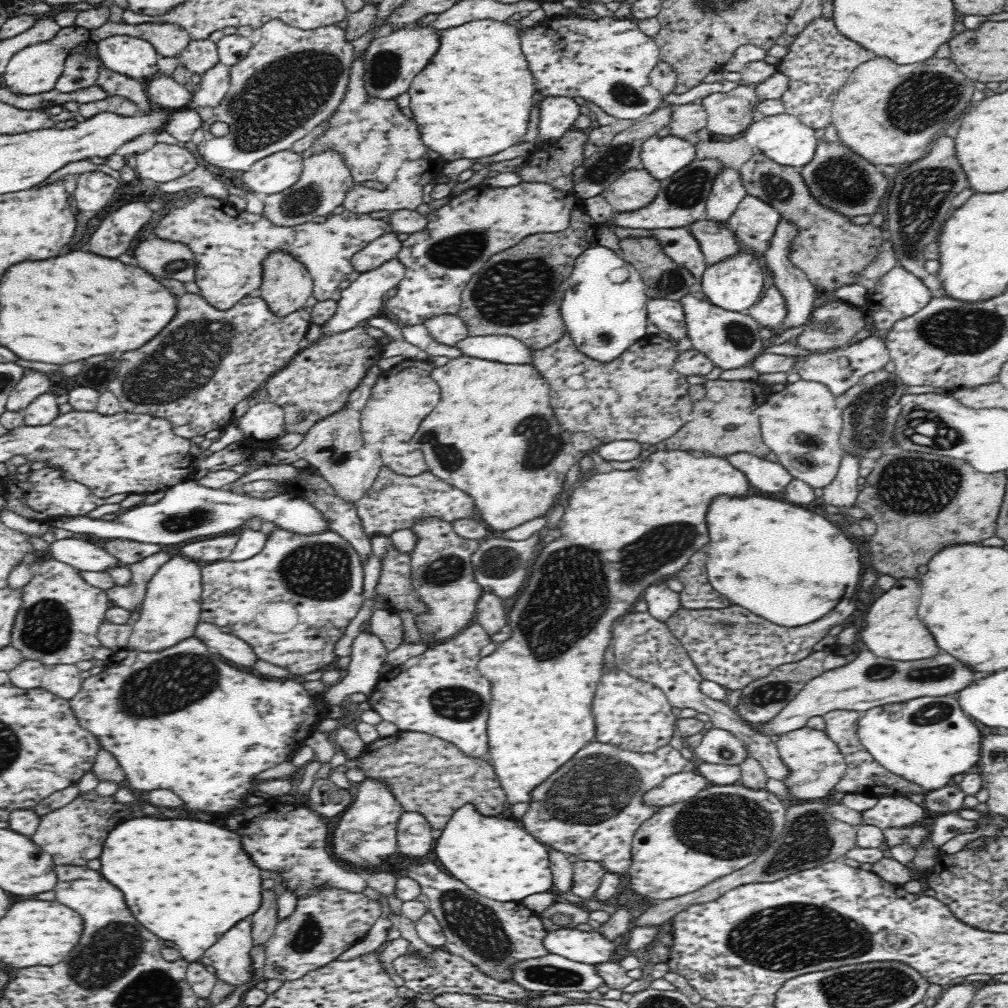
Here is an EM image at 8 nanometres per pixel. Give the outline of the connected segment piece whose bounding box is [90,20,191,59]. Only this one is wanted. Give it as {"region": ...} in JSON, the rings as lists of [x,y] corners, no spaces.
{"region":[[[106,21],[100,28],[90,30],[90,42],[96,44],[109,36],[124,35],[141,38],[150,43],[164,58],[179,58],[191,41],[190,35],[175,24],[124,24]]]}

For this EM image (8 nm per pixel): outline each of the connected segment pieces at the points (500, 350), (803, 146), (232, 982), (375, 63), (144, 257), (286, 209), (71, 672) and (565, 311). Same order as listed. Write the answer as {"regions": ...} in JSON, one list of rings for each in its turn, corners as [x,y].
{"regions":[[[[468,335],[459,340],[455,347],[461,354],[475,359],[496,360],[496,362],[508,362],[508,364],[531,362],[531,348],[512,336]]],[[[786,112],[753,122],[746,128],[743,136],[752,148],[759,148],[761,152],[771,158],[775,163],[786,167],[801,167],[808,164],[814,156],[818,138],[814,128],[806,126],[798,117]]],[[[240,922],[230,932],[226,932],[198,962],[212,966],[217,980],[221,980],[233,988],[255,983],[254,962],[250,957],[253,935],[248,922]]],[[[426,28],[402,29],[388,32],[388,35],[374,39],[364,55],[364,74],[362,75],[365,93],[380,100],[394,100],[400,94],[406,94],[412,80],[422,72],[430,62],[434,52],[440,46],[438,30]]],[[[146,236],[146,242],[138,244],[134,258],[138,260],[138,266],[156,280],[180,280],[183,283],[195,280],[194,255],[185,244]]],[[[334,147],[309,154],[303,163],[303,171],[296,184],[282,192],[268,195],[263,202],[263,215],[276,225],[290,227],[325,217],[338,206],[343,206],[346,195],[357,186],[352,171],[346,165],[346,157]]],[[[48,665],[41,686],[56,696],[72,700],[80,692],[83,679],[84,674],[75,665]]],[[[596,244],[586,248],[575,260],[560,312],[566,331],[580,352],[605,363],[647,335],[648,299],[638,269],[617,256],[616,252]]]]}

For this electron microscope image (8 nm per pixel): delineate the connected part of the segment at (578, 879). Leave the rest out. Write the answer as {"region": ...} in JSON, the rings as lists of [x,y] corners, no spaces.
{"region":[[[589,860],[573,862],[573,865],[574,876],[570,892],[583,901],[595,899],[606,870],[600,863]]]}

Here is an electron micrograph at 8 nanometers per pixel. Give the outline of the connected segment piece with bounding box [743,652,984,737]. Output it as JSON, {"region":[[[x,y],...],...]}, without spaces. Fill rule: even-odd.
{"region":[[[862,652],[860,656],[844,666],[824,672],[807,682],[796,698],[793,698],[772,720],[754,723],[743,719],[743,723],[764,736],[778,736],[802,728],[813,716],[822,716],[833,710],[855,710],[863,713],[890,702],[906,702],[918,696],[948,696],[956,694],[984,678],[980,672],[962,664],[958,658],[938,654],[934,658],[910,660],[888,660],[878,658],[872,652]]]}

